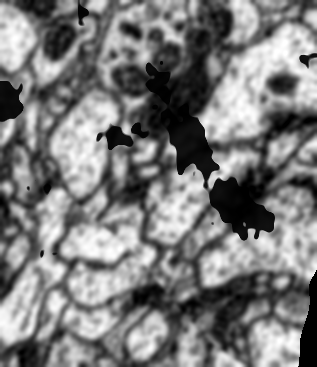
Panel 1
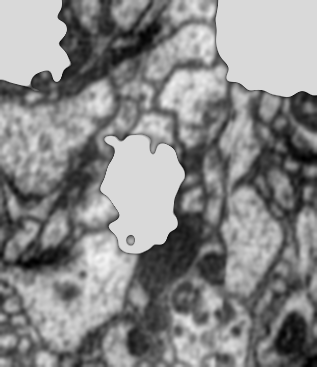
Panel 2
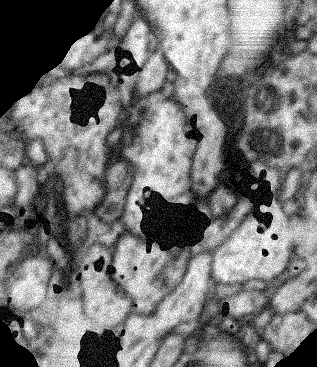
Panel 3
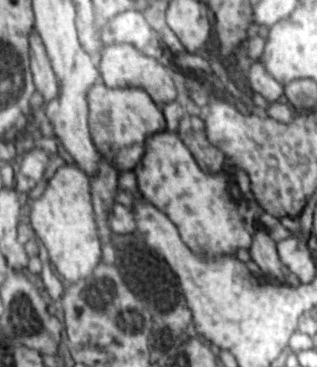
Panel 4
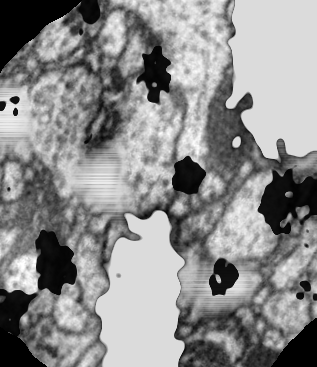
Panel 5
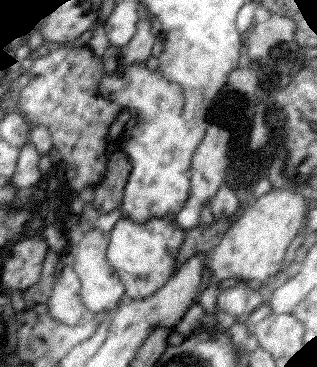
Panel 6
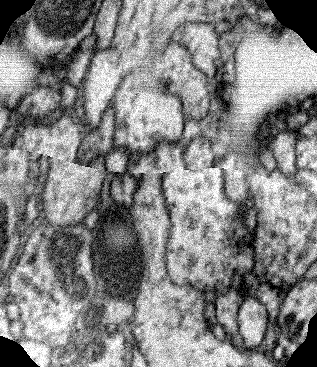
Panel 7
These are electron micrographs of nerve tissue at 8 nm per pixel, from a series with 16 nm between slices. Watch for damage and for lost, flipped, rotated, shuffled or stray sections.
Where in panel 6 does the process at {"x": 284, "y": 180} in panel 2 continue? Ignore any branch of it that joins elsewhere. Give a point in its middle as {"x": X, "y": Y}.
{"x": 240, "y": 298}

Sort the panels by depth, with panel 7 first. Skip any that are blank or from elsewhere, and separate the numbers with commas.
7, 6, 5, 4, 3, 2, 1

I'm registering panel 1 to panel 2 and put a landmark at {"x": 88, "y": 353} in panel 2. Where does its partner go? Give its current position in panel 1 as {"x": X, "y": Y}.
{"x": 273, "y": 20}

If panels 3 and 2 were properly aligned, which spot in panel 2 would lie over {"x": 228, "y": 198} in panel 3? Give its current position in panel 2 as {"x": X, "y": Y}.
{"x": 197, "y": 207}

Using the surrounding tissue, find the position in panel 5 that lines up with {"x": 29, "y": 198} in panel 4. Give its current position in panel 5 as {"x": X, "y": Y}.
{"x": 260, "y": 265}

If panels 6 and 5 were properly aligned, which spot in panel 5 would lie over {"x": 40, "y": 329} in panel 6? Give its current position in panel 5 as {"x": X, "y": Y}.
{"x": 48, "y": 340}

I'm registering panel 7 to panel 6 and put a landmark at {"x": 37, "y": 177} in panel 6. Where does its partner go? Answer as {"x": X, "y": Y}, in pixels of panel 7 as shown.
{"x": 271, "y": 148}

